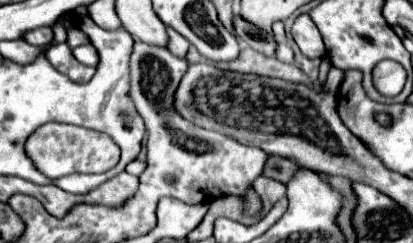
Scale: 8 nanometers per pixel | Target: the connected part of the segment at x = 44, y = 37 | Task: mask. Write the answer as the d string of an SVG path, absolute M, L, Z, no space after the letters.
M37 28L25 34L25 40L33 46L45 46L53 40L53 30L51 28Z

